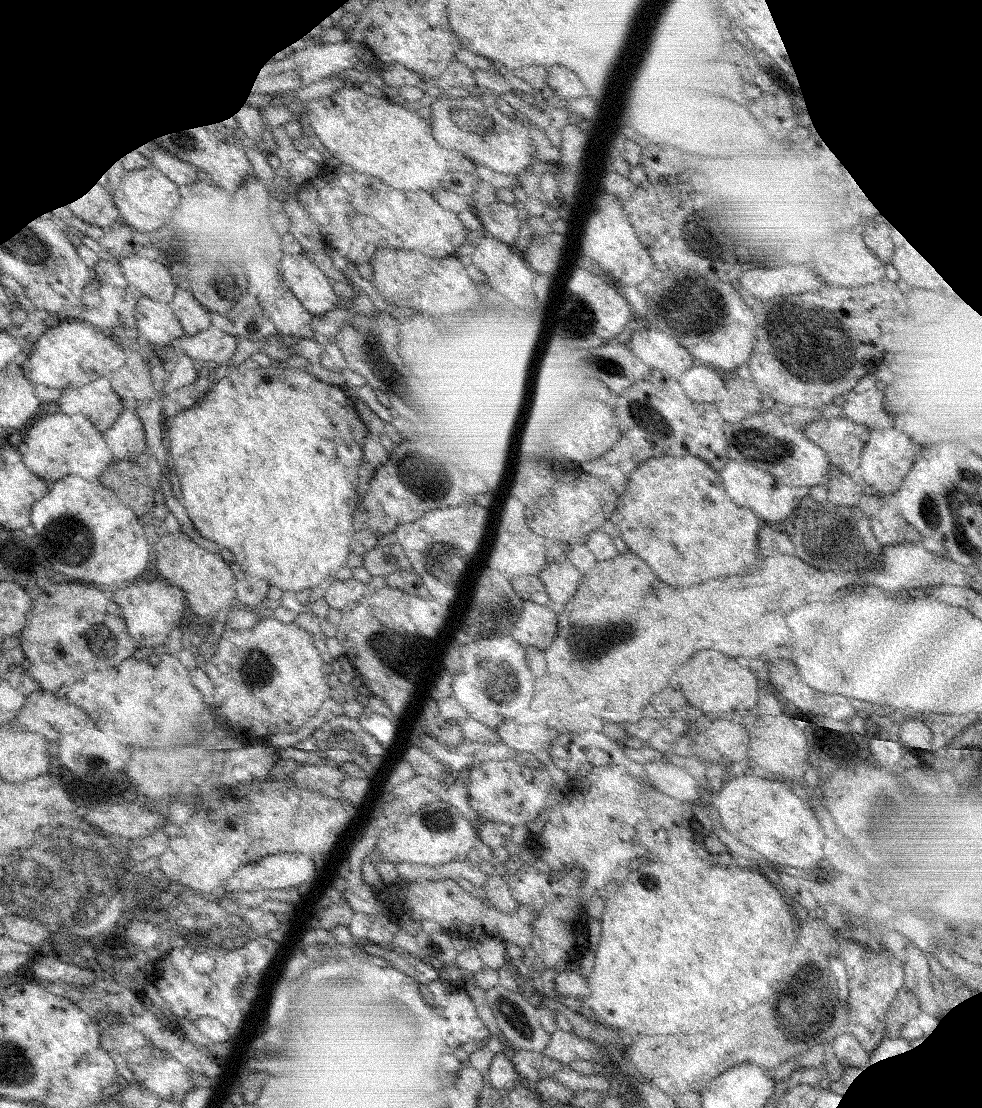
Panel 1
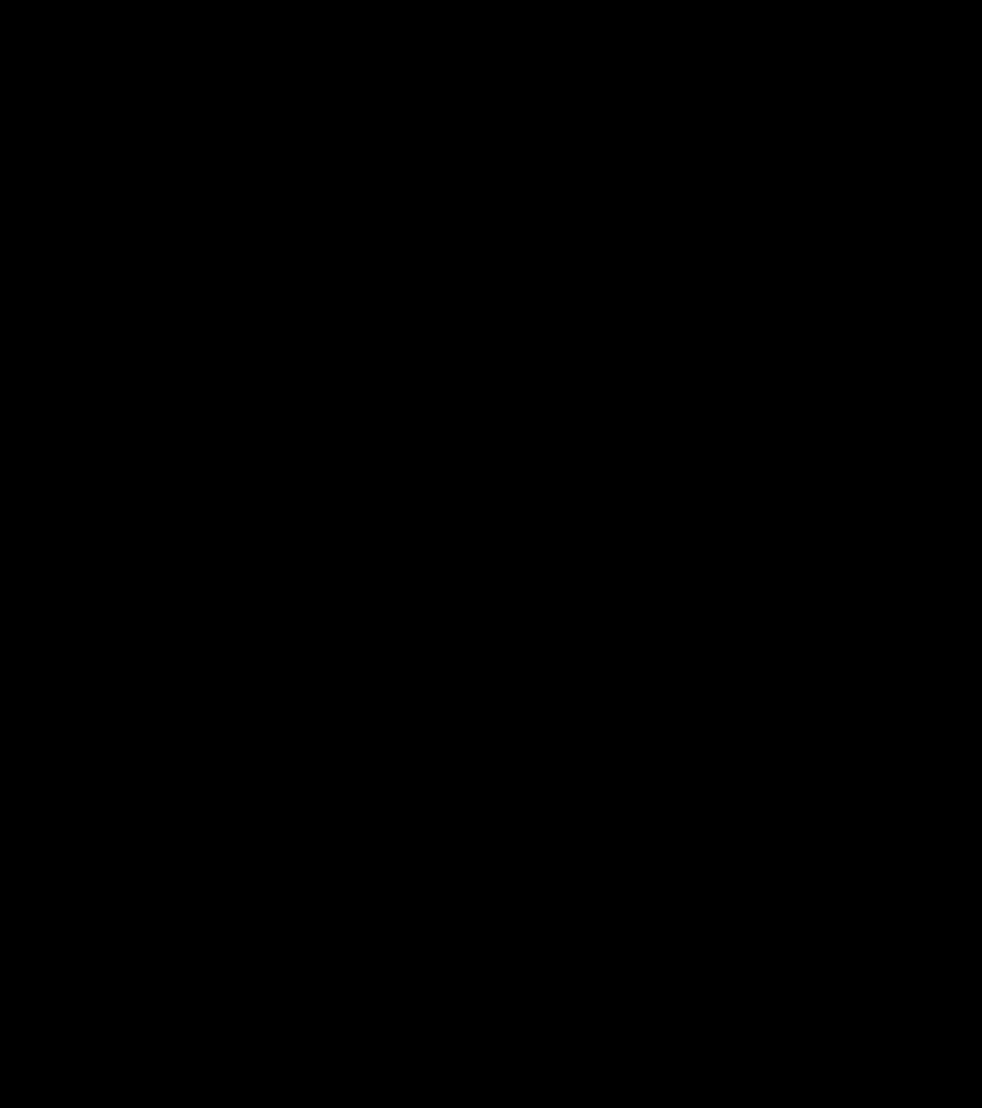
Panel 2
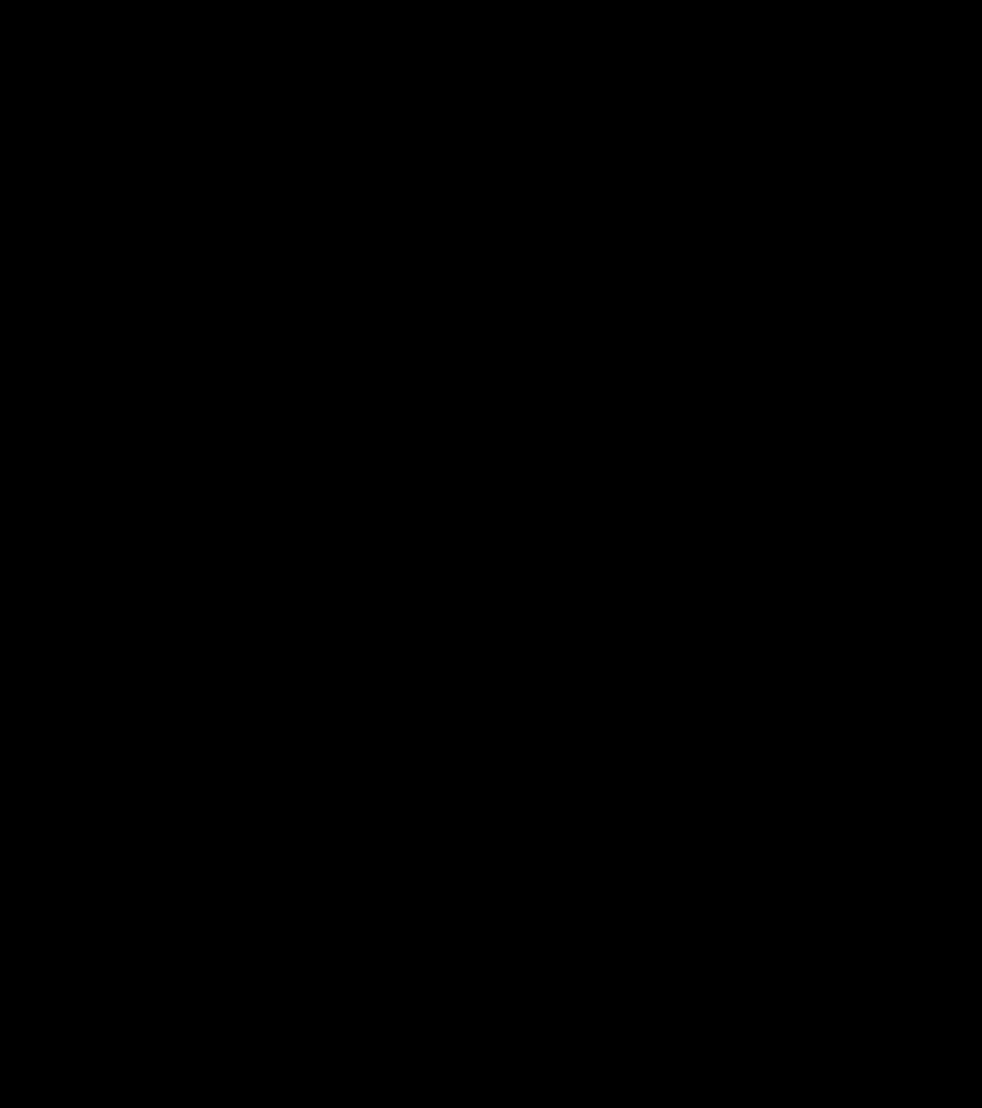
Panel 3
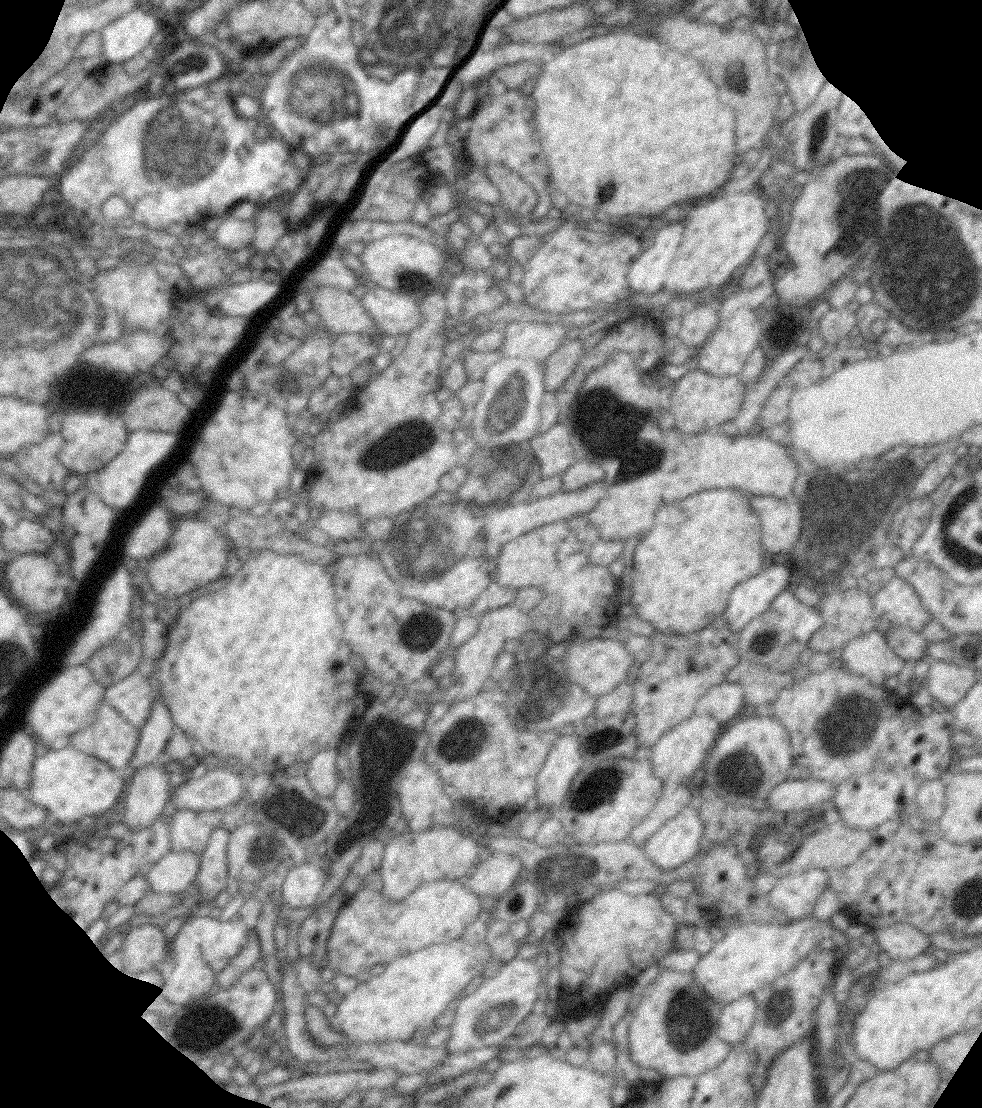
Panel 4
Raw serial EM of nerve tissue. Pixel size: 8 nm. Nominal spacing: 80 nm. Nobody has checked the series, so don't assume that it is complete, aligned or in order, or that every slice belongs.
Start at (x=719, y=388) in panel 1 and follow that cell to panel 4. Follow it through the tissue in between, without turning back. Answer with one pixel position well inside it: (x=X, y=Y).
(x=722, y=702)

